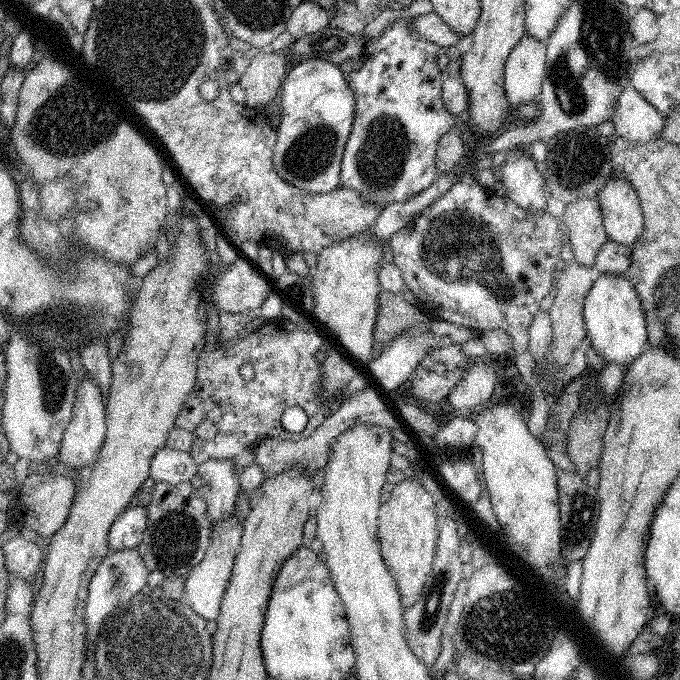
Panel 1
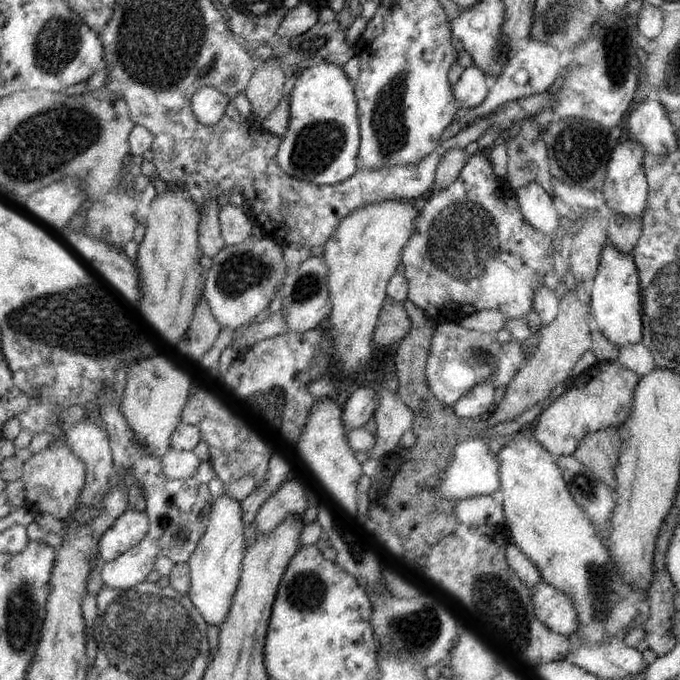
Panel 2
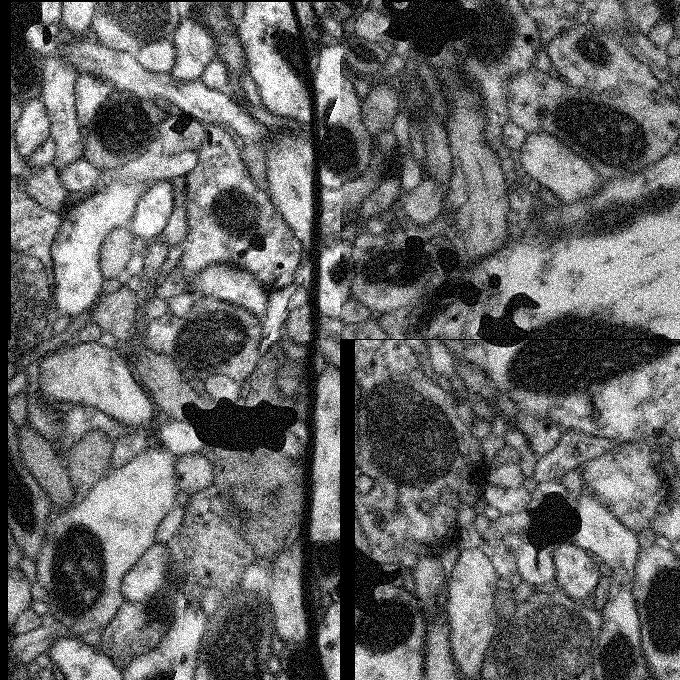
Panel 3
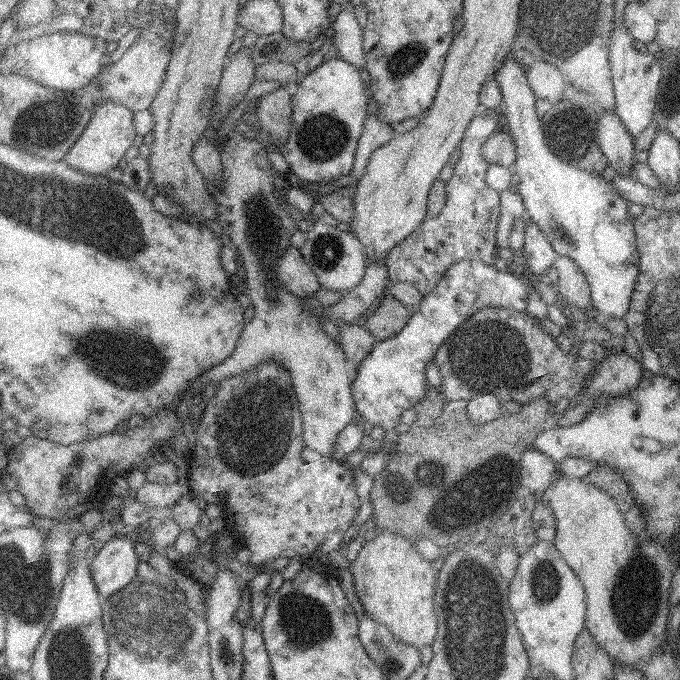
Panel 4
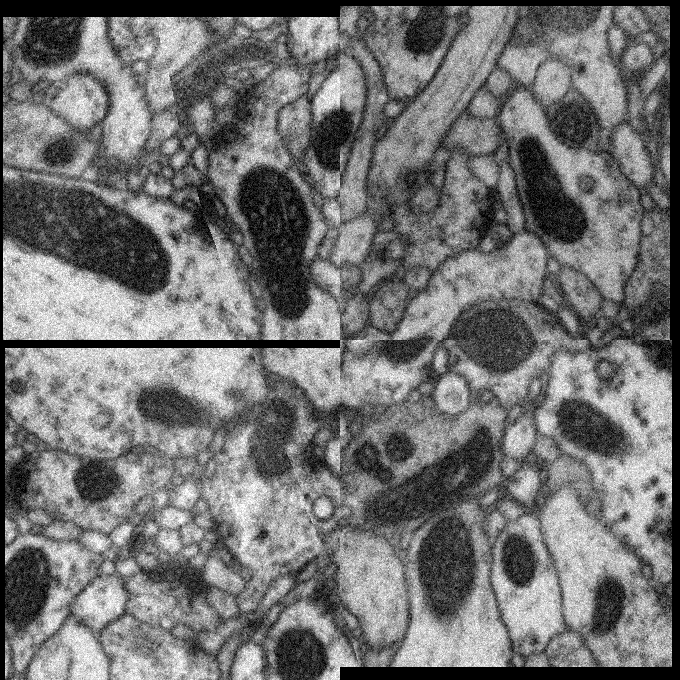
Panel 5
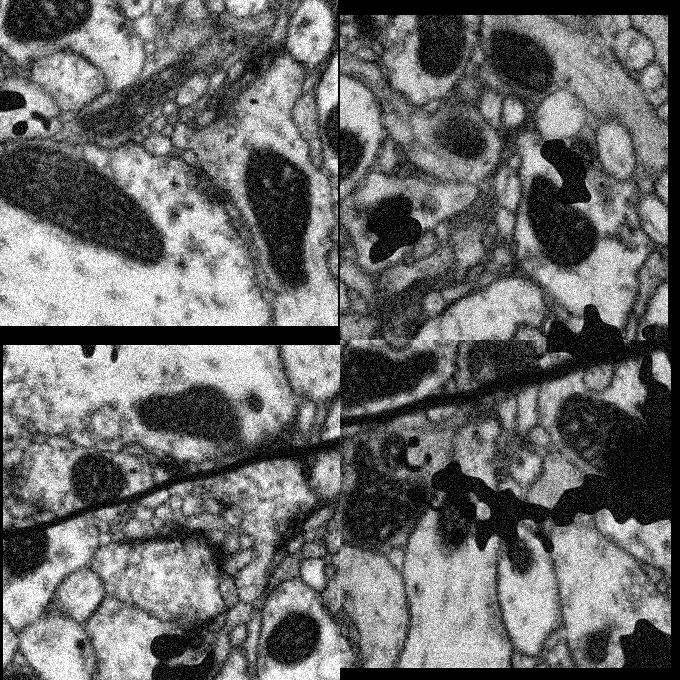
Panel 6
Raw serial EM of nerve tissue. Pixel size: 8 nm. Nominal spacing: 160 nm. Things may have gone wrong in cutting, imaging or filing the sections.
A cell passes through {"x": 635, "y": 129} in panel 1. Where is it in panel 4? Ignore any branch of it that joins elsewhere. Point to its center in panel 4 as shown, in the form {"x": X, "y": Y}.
{"x": 664, "y": 157}

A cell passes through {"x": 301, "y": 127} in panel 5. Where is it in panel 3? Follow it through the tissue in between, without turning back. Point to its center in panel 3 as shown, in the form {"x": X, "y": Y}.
{"x": 377, "y": 112}

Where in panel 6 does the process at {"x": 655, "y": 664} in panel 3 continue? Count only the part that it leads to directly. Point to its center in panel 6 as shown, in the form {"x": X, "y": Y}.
{"x": 15, "y": 557}

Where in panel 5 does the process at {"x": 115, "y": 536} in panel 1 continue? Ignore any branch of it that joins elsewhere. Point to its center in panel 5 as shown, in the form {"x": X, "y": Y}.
{"x": 105, "y": 599}

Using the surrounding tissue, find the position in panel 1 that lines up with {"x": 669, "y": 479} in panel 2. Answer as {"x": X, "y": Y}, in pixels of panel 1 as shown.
{"x": 658, "y": 486}

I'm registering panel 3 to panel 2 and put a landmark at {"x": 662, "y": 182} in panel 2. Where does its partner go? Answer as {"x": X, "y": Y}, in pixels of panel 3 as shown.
{"x": 34, "y": 167}

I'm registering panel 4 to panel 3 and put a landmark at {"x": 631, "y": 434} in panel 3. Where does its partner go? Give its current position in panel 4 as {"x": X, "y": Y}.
{"x": 38, "y": 424}

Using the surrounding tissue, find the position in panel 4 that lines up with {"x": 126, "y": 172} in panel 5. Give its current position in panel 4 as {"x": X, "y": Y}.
{"x": 108, "y": 147}

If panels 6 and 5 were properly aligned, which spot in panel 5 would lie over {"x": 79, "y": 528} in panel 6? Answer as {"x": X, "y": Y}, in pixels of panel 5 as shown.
{"x": 86, "y": 553}

